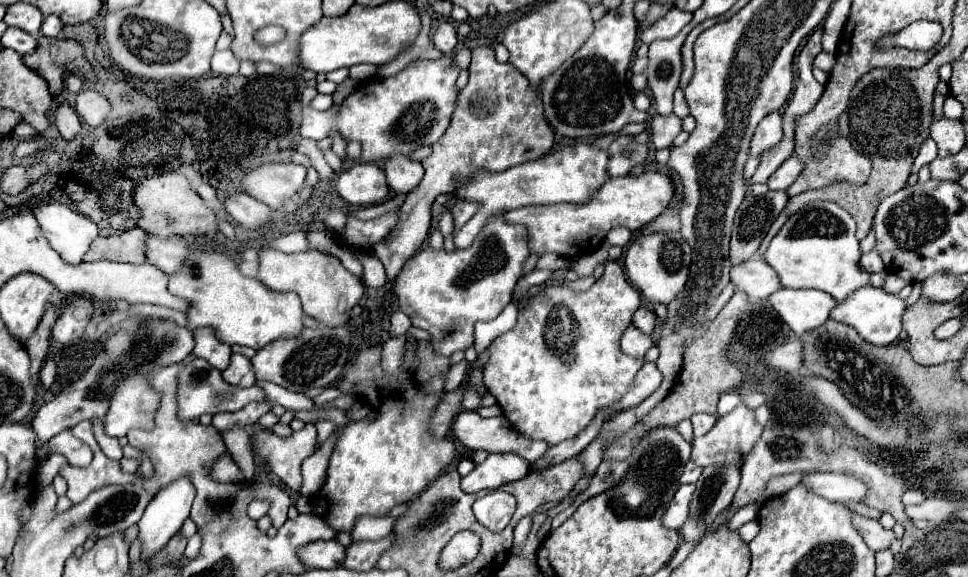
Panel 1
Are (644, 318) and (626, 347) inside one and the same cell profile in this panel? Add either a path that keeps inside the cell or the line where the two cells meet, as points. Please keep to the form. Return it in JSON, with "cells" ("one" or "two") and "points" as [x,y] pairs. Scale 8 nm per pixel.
{"cells":"two","points":[[632,324],[634,324],[634,326],[637,327],[637,329],[639,329],[640,332],[643,332],[645,335],[651,336]]}

